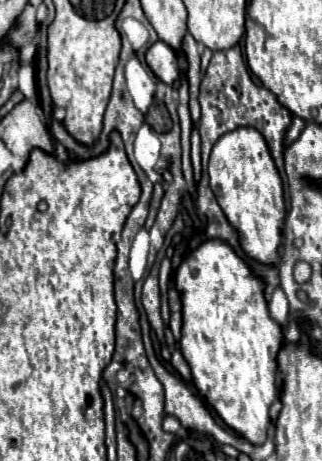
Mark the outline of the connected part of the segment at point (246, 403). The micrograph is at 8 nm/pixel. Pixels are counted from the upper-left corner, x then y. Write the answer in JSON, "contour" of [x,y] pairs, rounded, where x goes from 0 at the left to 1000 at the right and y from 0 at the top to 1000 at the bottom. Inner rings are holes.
{"contour":[[[630,521],[562,568],[550,586],[550,629],[568,655],[568,729],[556,751],[593,798],[606,837],[730,941],[767,950],[780,963],[817,963],[835,928],[835,885],[860,863],[854,777],[879,733],[873,707],[829,672],[823,612],[786,594],[780,577],[742,560],[699,521]]]}

